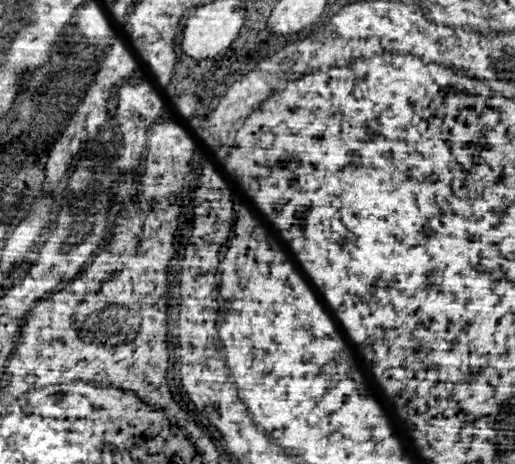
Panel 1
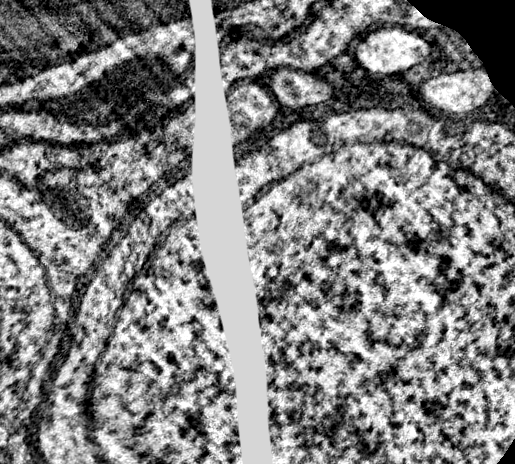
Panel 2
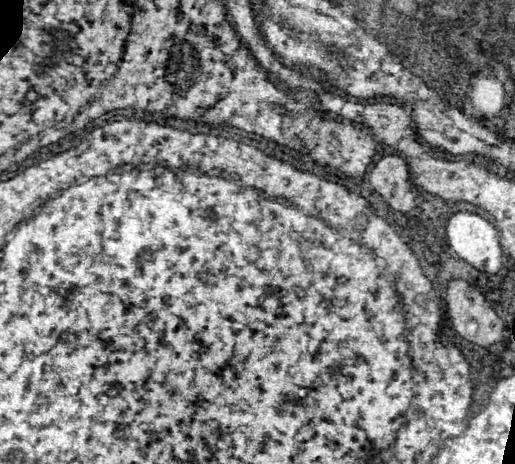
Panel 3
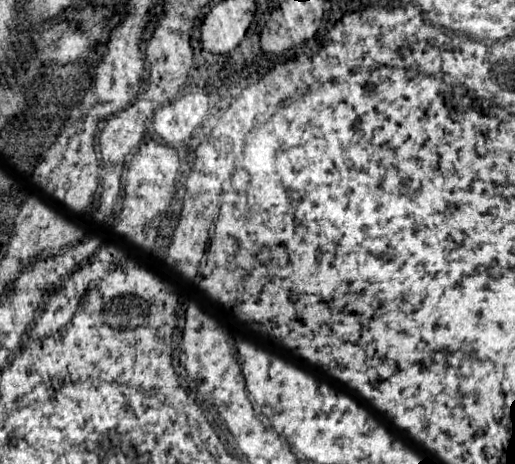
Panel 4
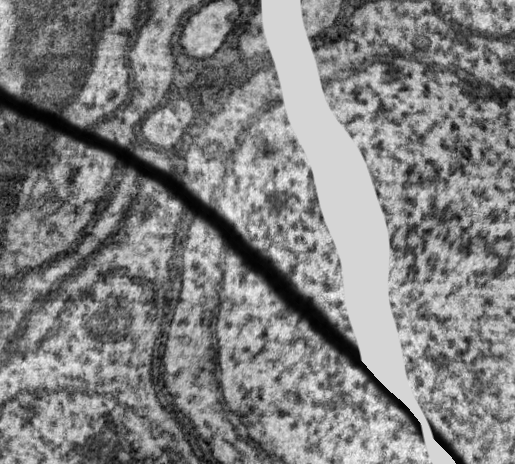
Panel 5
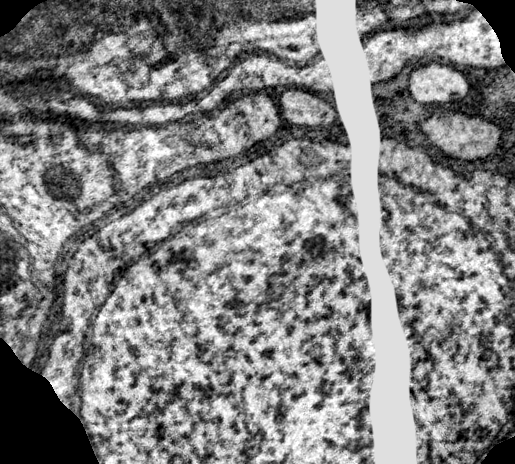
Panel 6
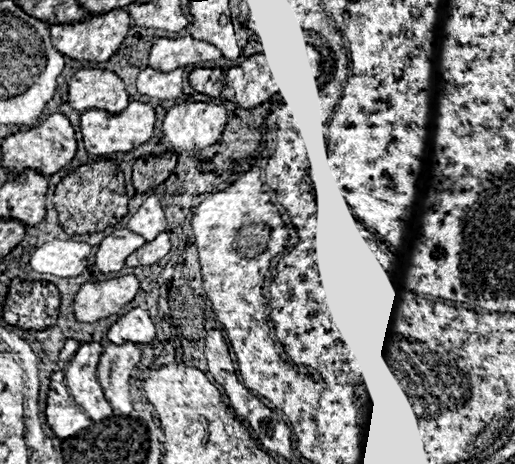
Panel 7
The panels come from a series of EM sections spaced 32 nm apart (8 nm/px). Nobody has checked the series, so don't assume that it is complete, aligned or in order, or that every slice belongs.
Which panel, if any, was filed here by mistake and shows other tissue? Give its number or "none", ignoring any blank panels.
7

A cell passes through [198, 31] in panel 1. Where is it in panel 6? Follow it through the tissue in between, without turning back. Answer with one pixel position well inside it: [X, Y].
[432, 82]

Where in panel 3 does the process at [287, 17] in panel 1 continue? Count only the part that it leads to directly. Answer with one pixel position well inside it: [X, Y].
[472, 318]

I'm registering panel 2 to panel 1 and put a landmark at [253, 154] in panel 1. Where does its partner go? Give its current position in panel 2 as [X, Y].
[339, 172]

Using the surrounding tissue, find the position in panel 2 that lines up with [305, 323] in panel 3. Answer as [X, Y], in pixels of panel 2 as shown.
[376, 238]

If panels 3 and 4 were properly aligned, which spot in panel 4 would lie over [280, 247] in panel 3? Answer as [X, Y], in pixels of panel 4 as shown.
[255, 226]

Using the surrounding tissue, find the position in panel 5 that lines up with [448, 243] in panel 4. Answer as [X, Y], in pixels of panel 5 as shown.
[465, 237]

